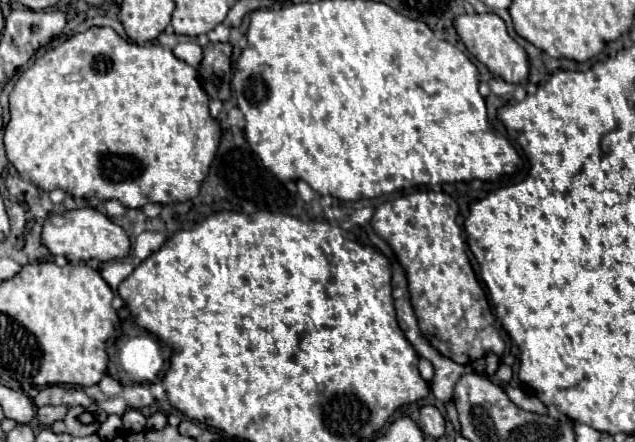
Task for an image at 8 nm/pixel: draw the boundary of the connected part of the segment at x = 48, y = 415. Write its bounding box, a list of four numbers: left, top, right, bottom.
[36,406,68,426]

